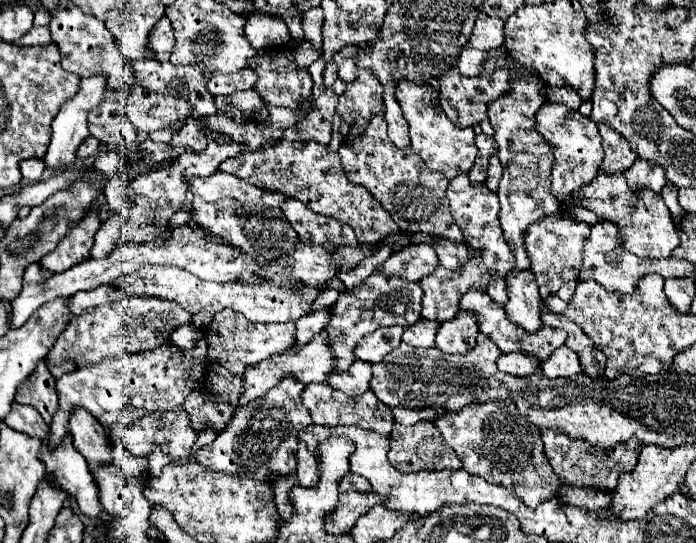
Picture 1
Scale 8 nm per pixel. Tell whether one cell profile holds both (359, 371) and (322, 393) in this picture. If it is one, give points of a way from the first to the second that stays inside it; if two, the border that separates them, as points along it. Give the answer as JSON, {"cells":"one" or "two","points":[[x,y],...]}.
{"cells":"two","points":[[327,382],[334,390],[339,390],[341,393],[347,394],[352,398],[361,398],[371,389]]}

